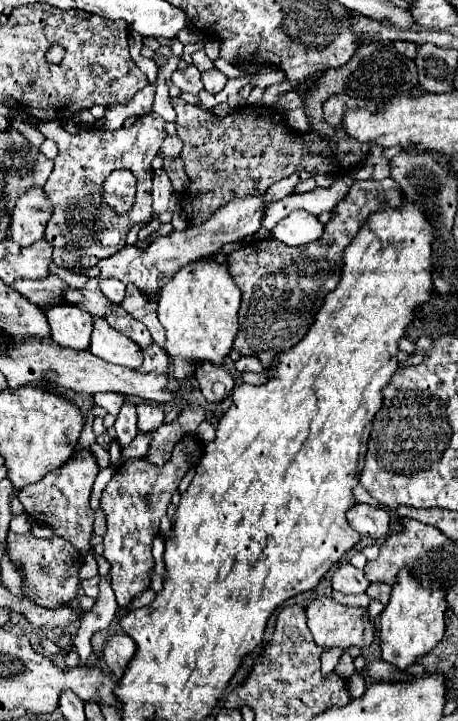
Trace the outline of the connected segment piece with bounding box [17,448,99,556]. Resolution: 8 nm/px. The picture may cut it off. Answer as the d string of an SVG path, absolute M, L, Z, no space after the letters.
M81 448L61 468L49 472L41 482L31 484L17 494L17 498L25 506L25 512L35 522L49 526L55 536L71 542L81 556L91 552L89 542L93 538L93 508L89 506L89 498L91 498L97 472L99 472L99 466L95 462L93 452L89 448Z

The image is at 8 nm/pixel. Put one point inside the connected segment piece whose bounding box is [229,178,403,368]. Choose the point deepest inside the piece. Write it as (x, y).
(283, 288)

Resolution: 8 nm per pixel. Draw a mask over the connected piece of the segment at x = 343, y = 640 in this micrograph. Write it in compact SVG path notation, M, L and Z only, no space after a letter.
M321 596L315 598L309 608L307 608L307 626L315 638L315 644L321 648L349 648L349 646L359 646L359 648L369 648L375 640L375 624L369 620L367 608L357 608L357 606L343 606L331 596Z

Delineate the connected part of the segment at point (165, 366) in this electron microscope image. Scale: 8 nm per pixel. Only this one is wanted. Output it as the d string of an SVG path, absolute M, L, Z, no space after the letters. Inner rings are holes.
M155 342L151 346L145 348L145 362L139 368L139 372L159 372L165 374L169 370L169 356L165 354L165 350L161 346L155 346Z

